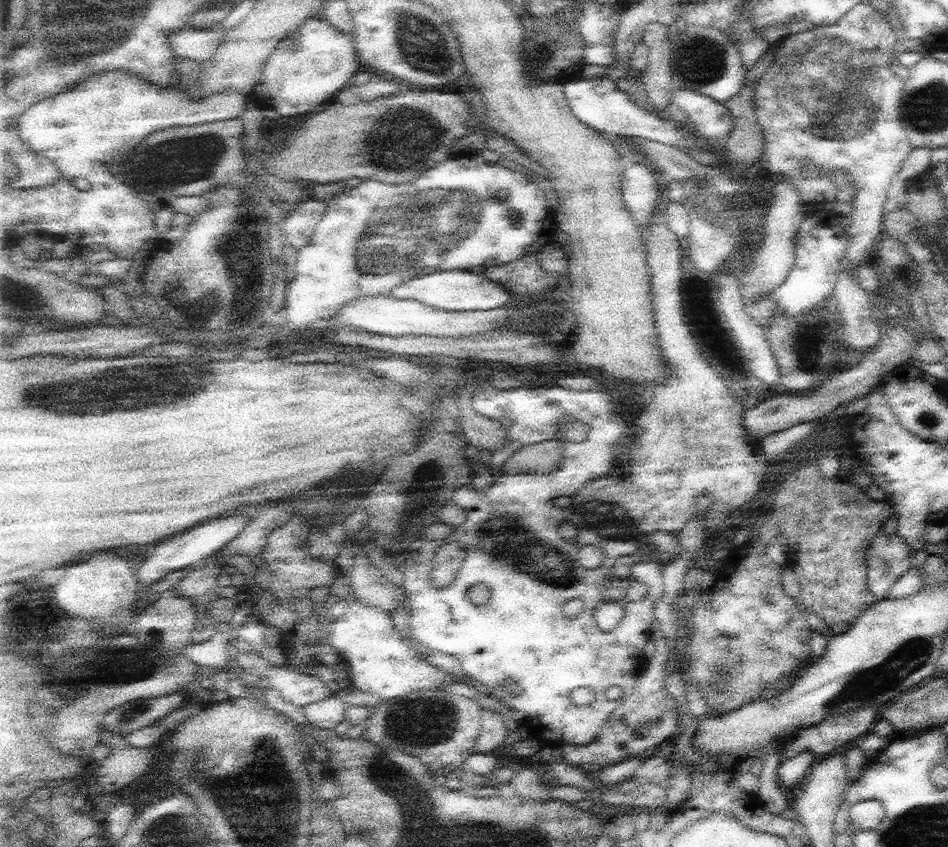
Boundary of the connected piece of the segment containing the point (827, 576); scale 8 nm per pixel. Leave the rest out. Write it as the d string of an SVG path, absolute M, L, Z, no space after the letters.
M818 458L807 460L805 464L793 468L786 473L780 490L774 494L774 504L770 506L768 520L760 528L760 538L767 546L778 535L785 536L787 548L790 548L792 572L799 582L800 605L805 610L813 610L823 618L834 635L848 630L853 622L879 600L870 592L867 579L866 551L870 548L876 535L883 530L886 520L894 514L894 508L886 500L871 500L867 497L866 489L853 486L842 479L826 479L820 475Z

